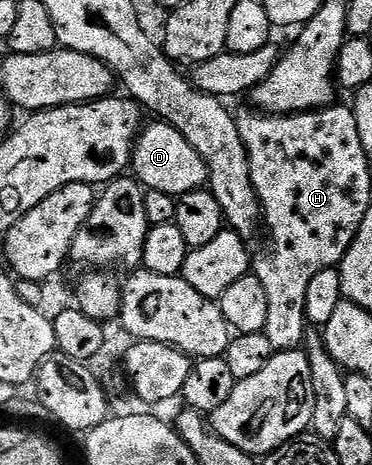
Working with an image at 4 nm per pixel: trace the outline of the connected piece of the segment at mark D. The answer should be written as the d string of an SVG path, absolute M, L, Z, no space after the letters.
M151 121L148 127L146 124L140 130L133 152L133 175L146 190L176 197L207 187L207 166L201 161L197 149L185 141L181 132L162 121Z

